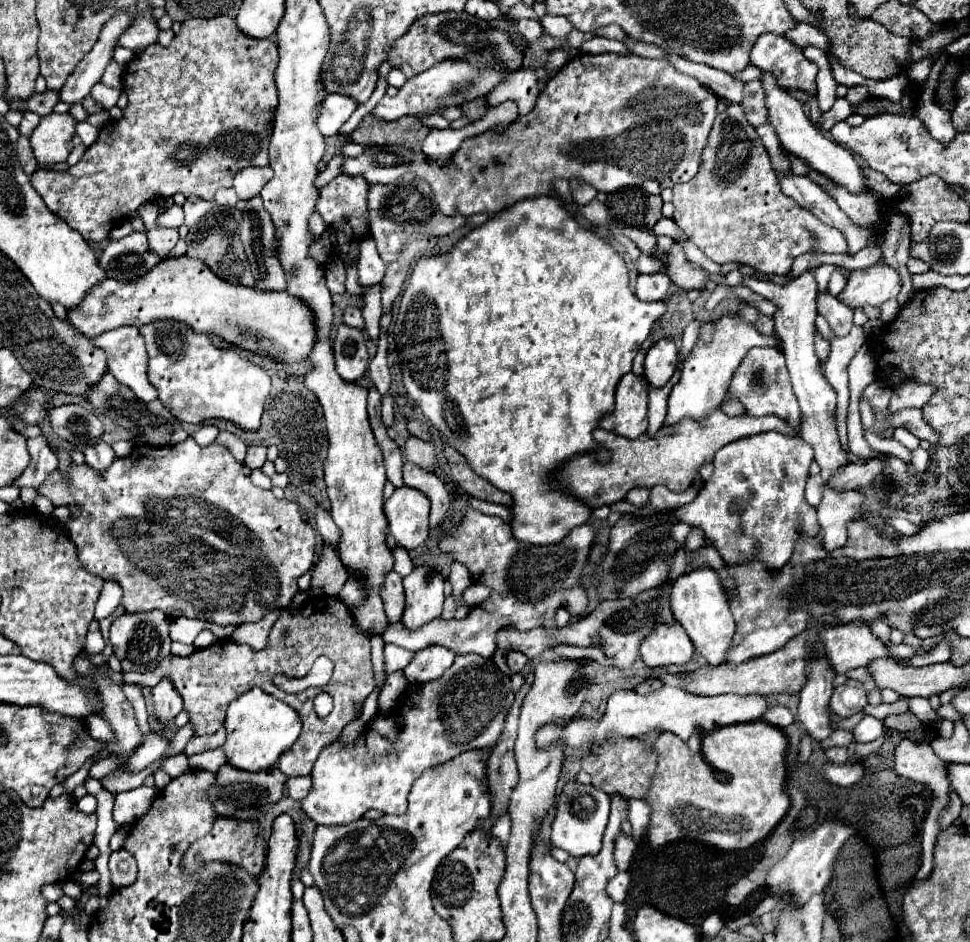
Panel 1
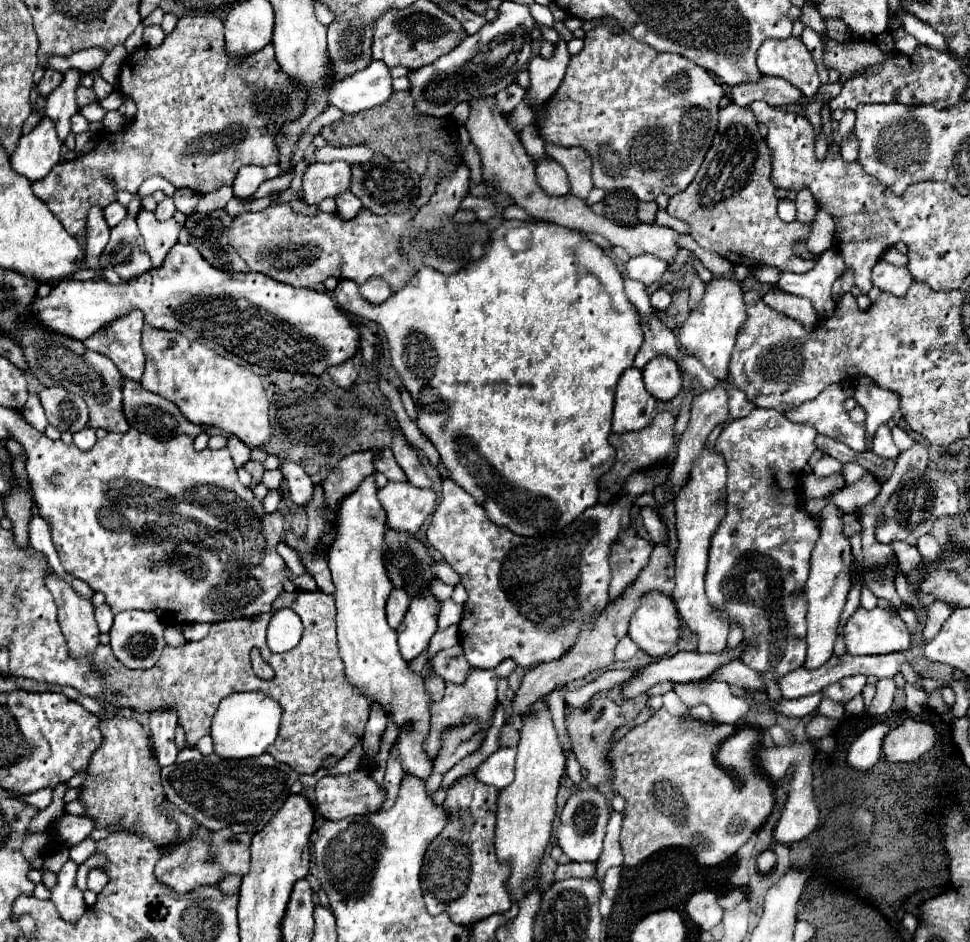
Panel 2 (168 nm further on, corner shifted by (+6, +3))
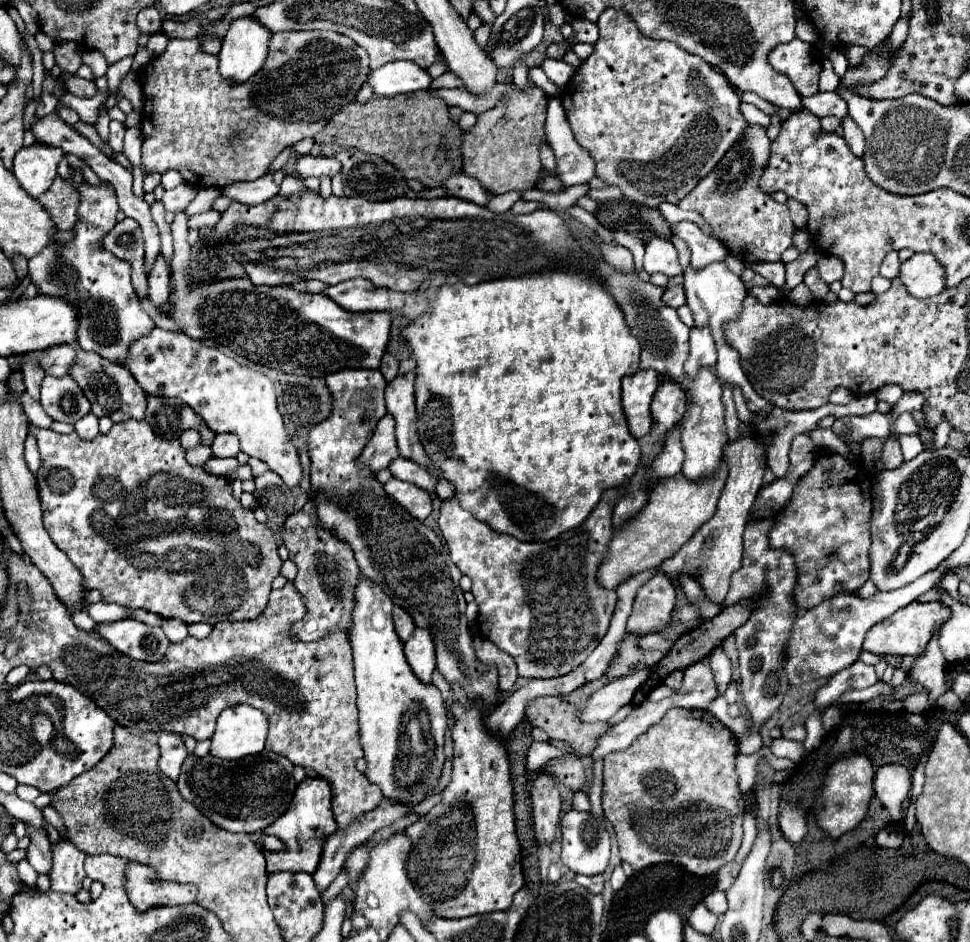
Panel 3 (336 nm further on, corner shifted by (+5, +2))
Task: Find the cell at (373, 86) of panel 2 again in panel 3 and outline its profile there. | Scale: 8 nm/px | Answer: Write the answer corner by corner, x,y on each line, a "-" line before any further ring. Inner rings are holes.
393,61
371,71
367,81
371,83
375,95
395,97
399,93
429,89
433,77
425,69
417,67
415,63

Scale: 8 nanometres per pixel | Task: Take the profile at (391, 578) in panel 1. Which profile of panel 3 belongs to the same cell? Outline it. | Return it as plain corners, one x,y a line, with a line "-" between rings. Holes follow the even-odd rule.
395,607
393,609
393,621
395,621
395,631
401,637
401,641
407,641
411,637
413,629
415,629
413,619
409,617
409,613
405,609
401,609
401,607

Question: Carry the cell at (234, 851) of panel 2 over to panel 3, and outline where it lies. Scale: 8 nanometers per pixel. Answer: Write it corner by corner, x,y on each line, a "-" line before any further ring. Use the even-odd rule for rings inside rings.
127,863
125,879
127,895
137,911
147,911
149,907
173,907
193,903
197,897
197,887
161,881
151,867
145,867
141,863

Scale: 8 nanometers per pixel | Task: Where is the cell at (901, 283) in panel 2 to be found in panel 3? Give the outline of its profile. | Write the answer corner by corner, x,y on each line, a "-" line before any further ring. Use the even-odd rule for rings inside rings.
915,253
901,265
899,281
913,297
933,297
945,289
945,269
933,253

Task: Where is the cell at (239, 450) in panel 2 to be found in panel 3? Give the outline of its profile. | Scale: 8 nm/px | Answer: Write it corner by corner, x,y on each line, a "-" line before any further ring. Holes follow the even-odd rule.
221,433
215,437
211,445
213,457
237,457
239,453
239,439
233,433

